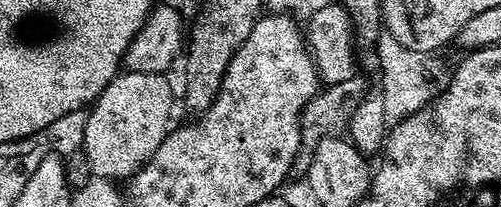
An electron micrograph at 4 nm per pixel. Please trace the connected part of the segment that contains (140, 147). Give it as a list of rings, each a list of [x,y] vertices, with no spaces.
[[[123,71],[94,101],[86,112],[86,129],[81,150],[86,153],[95,177],[111,182],[134,175],[171,131],[170,111],[174,92],[161,72]]]

